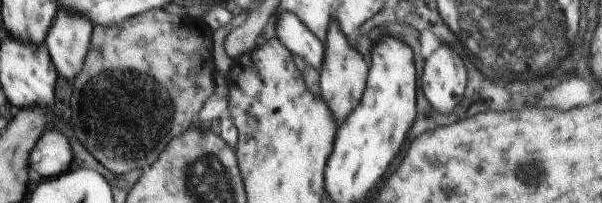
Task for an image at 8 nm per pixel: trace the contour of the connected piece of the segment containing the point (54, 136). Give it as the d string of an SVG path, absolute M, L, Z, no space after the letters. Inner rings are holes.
M52 131L42 135L37 146L30 153L29 169L31 178L42 175L44 179L56 177L70 169L72 163L72 147L60 131Z

